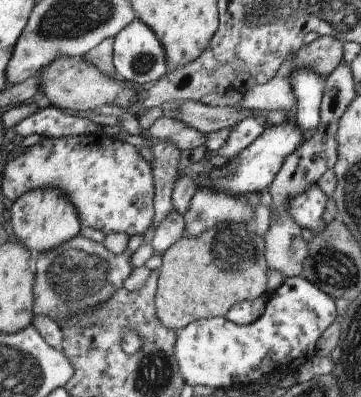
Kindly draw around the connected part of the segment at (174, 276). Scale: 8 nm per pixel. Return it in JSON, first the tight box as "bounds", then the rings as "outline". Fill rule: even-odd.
{"bounds":[155,223,268,331],"outline":[[[218,223],[195,238],[181,237],[163,252],[162,264],[156,273],[155,314],[164,328],[175,331],[202,318],[224,316],[236,302],[253,300],[266,294],[268,267],[258,265],[258,257],[265,249],[265,243],[262,242],[260,247],[260,237],[250,233],[246,226],[249,225]]]}

